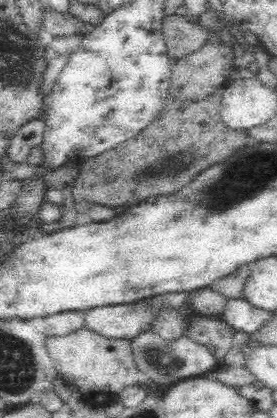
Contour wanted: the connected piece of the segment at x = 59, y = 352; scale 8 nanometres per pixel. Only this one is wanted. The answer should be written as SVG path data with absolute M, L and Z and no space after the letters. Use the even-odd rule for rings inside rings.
M82 327L66 336L48 336L45 345L60 377L80 393L88 394L90 400L96 400L96 396L92 396L96 392L116 392L121 395L129 386L149 382L134 361L132 339L110 339Z

